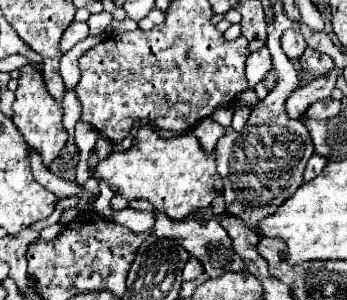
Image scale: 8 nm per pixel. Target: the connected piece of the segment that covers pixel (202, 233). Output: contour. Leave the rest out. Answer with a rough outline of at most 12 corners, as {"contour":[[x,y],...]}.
{"contour":[[216,219],[164,221],[154,235],[172,237],[210,277],[244,269]]}

